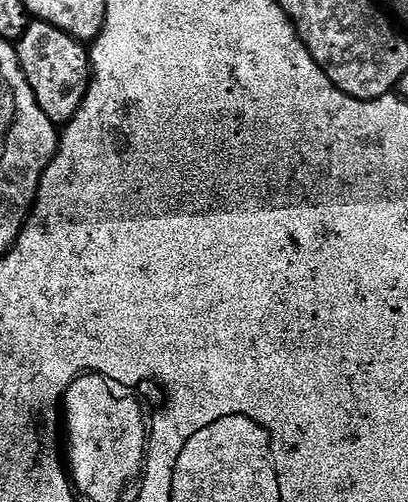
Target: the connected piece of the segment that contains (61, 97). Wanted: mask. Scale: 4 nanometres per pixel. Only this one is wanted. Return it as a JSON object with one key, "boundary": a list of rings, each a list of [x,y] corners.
{"boundary":[[[29,23],[26,34],[16,44],[20,55],[20,69],[26,74],[34,90],[38,106],[51,118],[52,123],[63,126],[78,114],[88,93],[90,79],[90,52],[81,41],[58,30],[53,24]]]}

